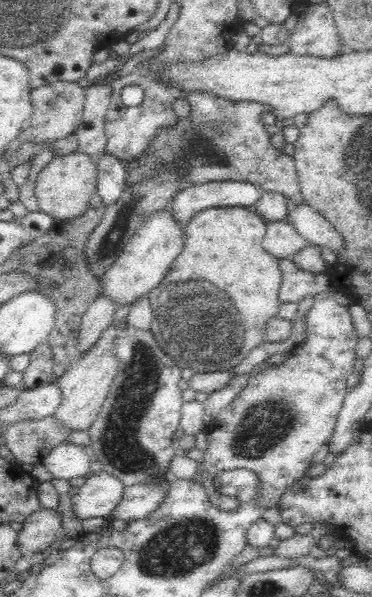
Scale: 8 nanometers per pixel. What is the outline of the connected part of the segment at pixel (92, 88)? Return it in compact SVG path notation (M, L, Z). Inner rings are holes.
M111 81L91 82L85 88L85 96L82 120L74 134L78 140L78 150L97 160L105 154L104 119L112 99Z

